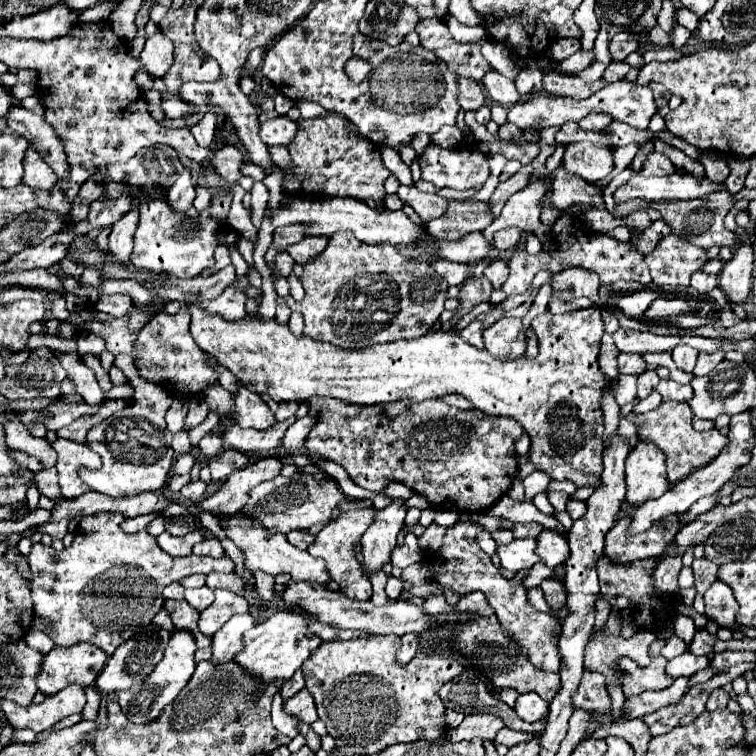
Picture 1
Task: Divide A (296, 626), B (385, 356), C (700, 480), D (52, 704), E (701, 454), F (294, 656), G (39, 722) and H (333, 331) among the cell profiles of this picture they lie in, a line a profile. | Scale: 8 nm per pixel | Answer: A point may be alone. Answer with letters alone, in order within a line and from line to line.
A F
B
C
D G
E
H

